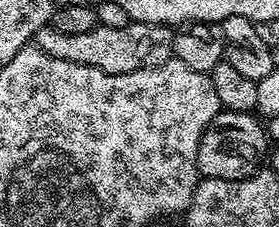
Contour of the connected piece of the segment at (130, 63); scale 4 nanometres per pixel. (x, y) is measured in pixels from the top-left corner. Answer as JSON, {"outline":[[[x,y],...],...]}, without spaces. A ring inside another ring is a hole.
{"outline":[[[130,21],[121,27],[97,26],[90,33],[58,33],[52,26],[38,29],[34,40],[35,46],[40,47],[50,57],[58,57],[62,61],[74,61],[78,65],[86,65],[94,69],[102,69],[106,73],[134,73],[138,69],[157,67],[158,64],[173,58],[174,31],[166,23],[138,23]]]}

